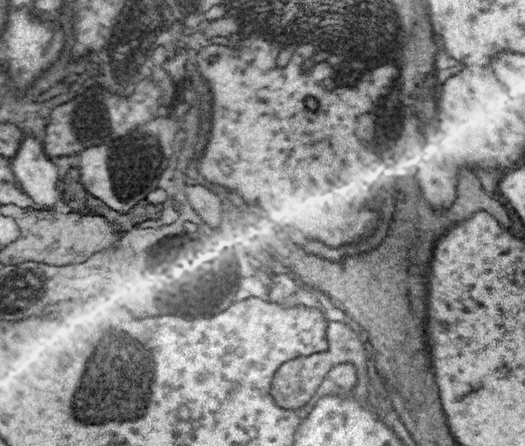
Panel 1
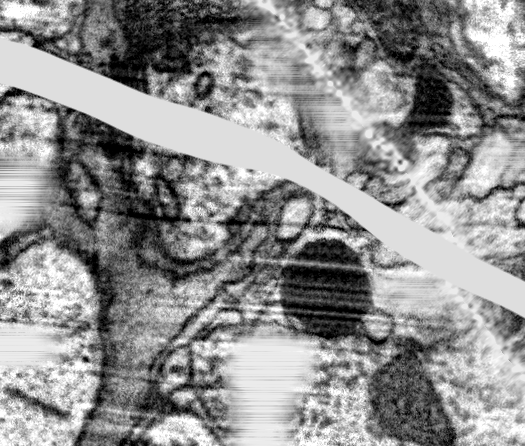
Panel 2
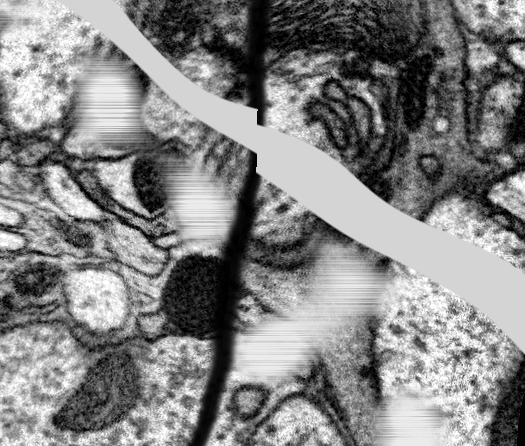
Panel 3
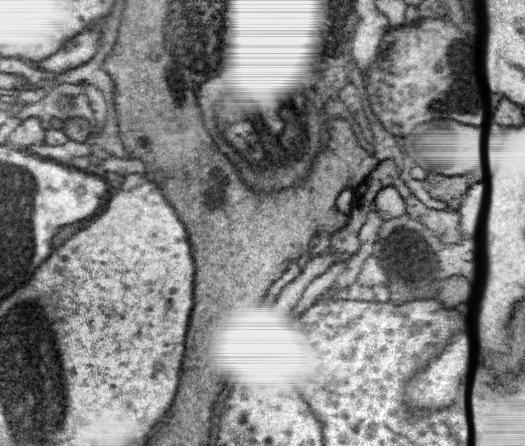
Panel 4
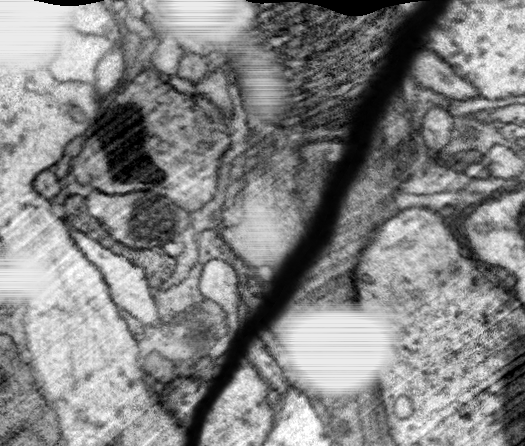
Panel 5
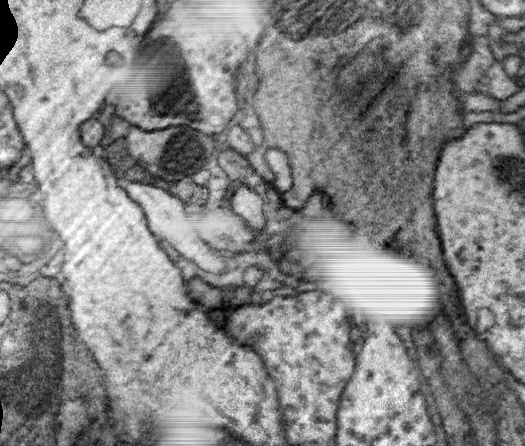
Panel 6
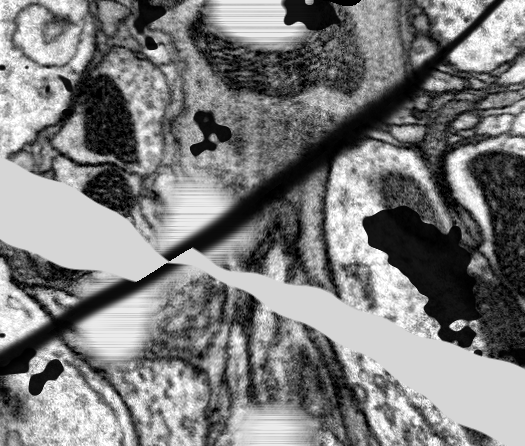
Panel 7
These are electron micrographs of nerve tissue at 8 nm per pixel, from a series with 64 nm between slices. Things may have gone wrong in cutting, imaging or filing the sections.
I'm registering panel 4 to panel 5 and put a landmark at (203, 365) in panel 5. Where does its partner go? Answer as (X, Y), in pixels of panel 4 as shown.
(404, 293)

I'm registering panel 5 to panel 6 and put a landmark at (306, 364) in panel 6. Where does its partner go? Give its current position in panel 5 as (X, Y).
(214, 427)

